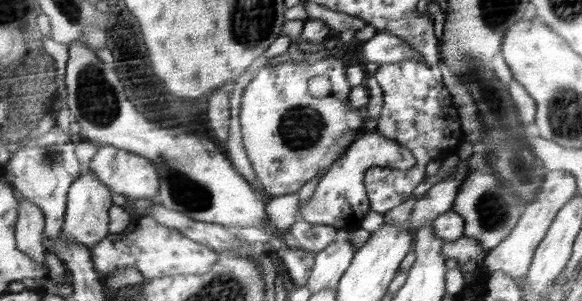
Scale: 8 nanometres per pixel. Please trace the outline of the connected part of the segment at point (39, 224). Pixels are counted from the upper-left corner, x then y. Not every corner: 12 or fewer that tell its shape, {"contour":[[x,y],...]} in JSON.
{"contour":[[24,198],[17,226],[18,246],[43,264],[48,216]]}

